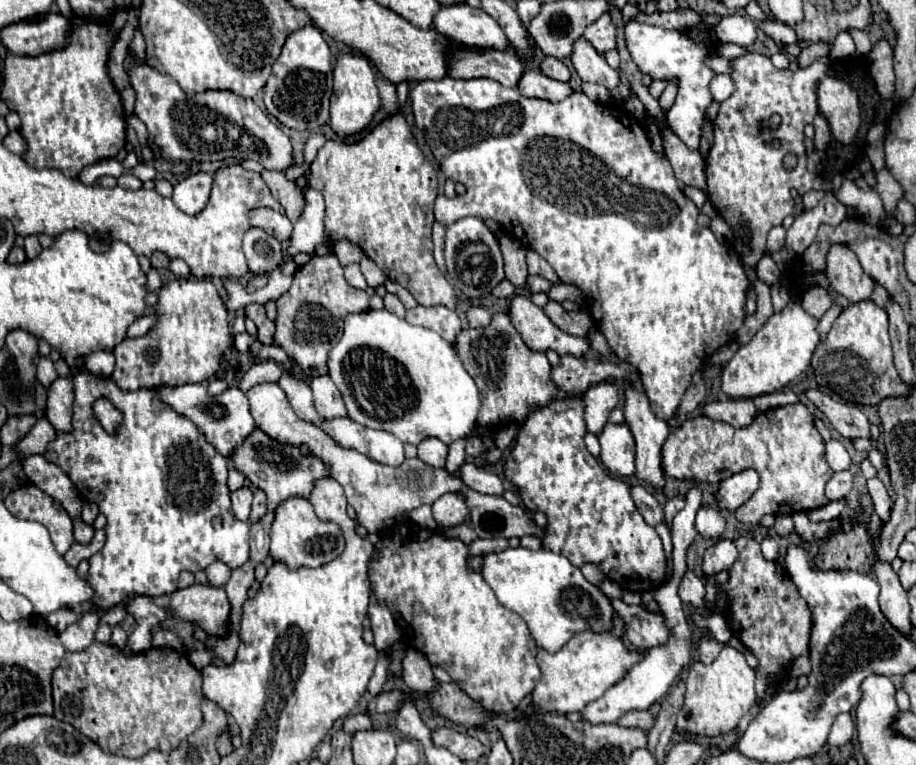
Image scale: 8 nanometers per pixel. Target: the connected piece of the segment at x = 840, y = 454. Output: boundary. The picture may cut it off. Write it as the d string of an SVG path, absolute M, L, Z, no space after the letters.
M829 440L829 442L827 442L827 452L825 452L825 456L827 456L829 468L835 470L835 472L847 470L847 468L851 466L851 458L849 458L845 446L843 446L841 442L837 442L837 440Z

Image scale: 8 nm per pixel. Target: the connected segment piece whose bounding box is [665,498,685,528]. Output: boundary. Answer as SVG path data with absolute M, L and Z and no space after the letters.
M673 498L673 500L669 500L669 502L665 504L665 522L667 522L667 526L669 526L669 528L671 528L673 516L675 516L683 506L685 506L683 498Z

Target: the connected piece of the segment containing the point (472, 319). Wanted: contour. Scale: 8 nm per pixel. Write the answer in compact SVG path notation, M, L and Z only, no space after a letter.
M471 308L467 312L467 320L471 328L485 328L491 324L491 314L485 308Z

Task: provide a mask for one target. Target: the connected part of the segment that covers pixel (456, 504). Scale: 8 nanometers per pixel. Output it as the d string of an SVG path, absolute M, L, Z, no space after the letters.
M445 494L433 504L433 518L441 528L463 524L467 514L469 514L469 508L465 508L465 500L461 500L461 496L457 494Z

